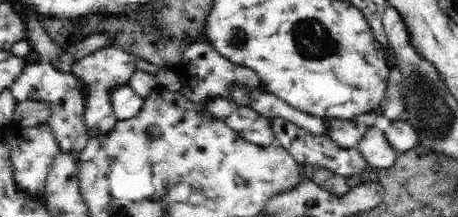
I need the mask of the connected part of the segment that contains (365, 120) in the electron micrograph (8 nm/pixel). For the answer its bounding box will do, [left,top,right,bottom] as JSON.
[326,112,378,149]

